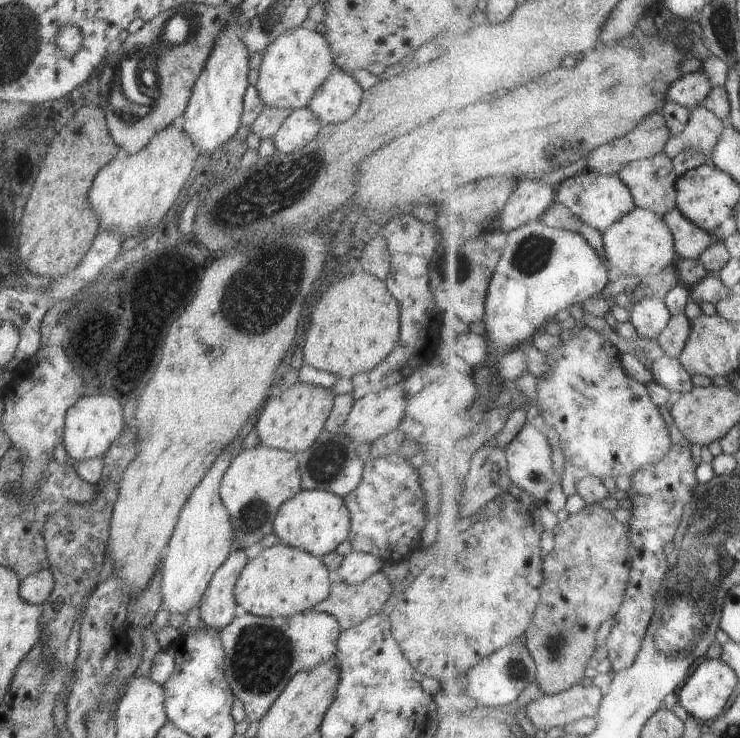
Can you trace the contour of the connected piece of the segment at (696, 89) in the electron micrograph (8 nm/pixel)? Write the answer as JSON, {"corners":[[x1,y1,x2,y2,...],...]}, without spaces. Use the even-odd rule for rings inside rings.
{"corners":[[706,71,688,74,676,81,671,86,671,90,668,90,666,98,669,100,666,100,666,104,680,104,680,106,694,110,703,106,714,88]]}

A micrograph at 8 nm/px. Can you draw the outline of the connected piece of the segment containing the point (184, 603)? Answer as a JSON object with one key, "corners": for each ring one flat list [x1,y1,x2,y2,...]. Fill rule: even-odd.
{"corners":[[228,447,218,454,206,476,188,497,163,555,160,585,162,605,166,612,171,613,173,622,181,622,187,612,199,606,214,572,224,564,233,549,234,530,230,514,226,512,220,498,220,482,234,460,234,455,229,454]]}

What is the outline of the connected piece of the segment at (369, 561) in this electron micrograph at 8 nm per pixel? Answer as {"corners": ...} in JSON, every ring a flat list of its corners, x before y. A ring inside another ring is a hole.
{"corners":[[354,551,346,556,342,560,342,564,338,566,338,570,332,573,333,579,340,582,346,582,346,584,362,584,366,582,372,574,378,572,383,567,383,560,362,551]]}

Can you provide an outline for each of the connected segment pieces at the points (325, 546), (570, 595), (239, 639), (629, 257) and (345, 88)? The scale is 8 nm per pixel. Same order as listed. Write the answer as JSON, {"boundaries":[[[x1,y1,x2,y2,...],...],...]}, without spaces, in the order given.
{"boundaries":[[[323,490,300,491,280,506,272,528,284,545,321,557,334,552,338,544,348,540,350,513,344,499,337,494]],[[599,503,586,506,578,514,570,514,554,533,555,548,545,557,542,602,526,634,527,646,538,666,537,683,541,693,552,695,582,684,582,680,586,678,586,670,596,663,594,654,598,650,598,632,604,622,616,617,620,612,630,586,632,572,630,528]],[[315,608,289,617,259,617,250,613,235,617,220,631,224,646,224,674,232,694,242,702,246,717,256,722,268,712,276,698,282,694,291,678,303,670,314,670,334,657,340,636,340,623,335,616,318,612]],[[637,206,634,212,606,230,603,236,608,262,618,274,640,276,645,281,657,274,673,271,679,259,676,237,665,217,642,207]],[[335,67,312,96,307,109,323,125,342,124,358,110,364,92,350,74]]]}

